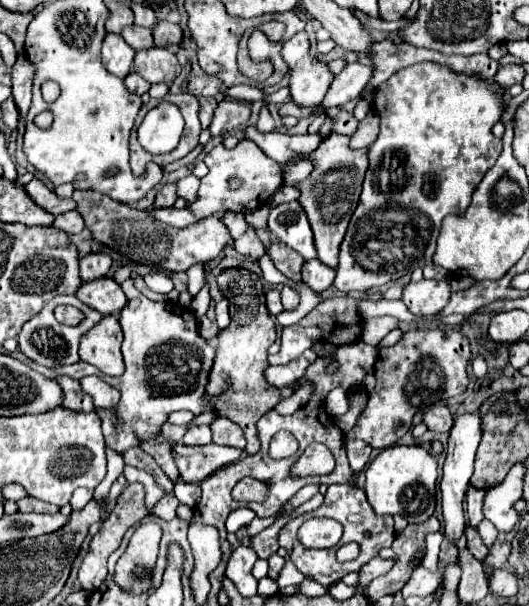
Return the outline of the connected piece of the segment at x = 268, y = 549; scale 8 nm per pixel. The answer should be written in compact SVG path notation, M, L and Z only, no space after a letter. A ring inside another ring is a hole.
M286 515L286 517L282 517L282 519L278 519L274 525L270 525L268 529L264 529L264 531L260 531L258 535L254 535L254 539L252 539L252 549L256 551L256 555L260 557L260 559L268 559L272 553L276 553L278 551L278 533L280 533L280 529L288 523L292 519L292 515Z

